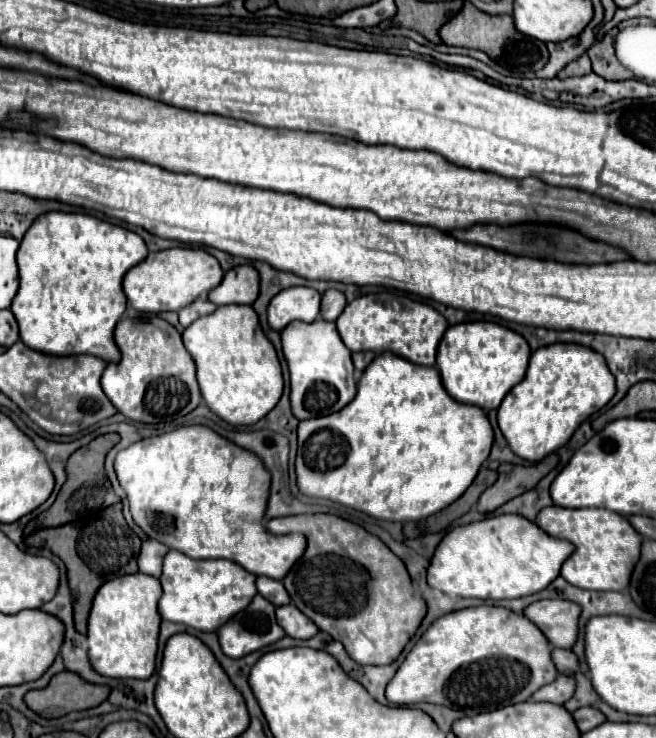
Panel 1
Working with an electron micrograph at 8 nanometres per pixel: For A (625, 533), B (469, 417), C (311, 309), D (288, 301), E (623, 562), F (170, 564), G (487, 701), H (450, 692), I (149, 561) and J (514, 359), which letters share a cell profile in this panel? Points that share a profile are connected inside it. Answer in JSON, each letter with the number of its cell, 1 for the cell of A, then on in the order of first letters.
{"A":1,"B":2,"C":3,"D":3,"E":1,"F":4,"G":5,"H":5,"I":6,"J":7}

